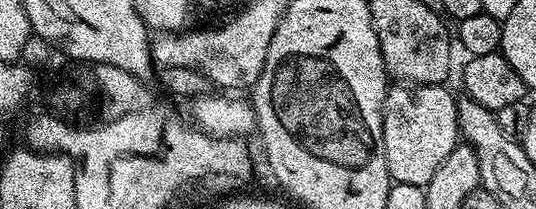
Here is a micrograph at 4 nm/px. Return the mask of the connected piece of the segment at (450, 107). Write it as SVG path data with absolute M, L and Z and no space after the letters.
M438 83L389 86L384 98L384 152L392 183L425 188L458 144L457 96L446 88Z

